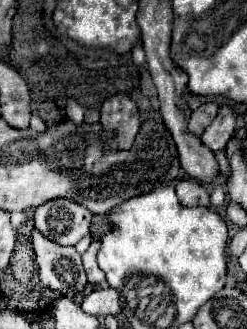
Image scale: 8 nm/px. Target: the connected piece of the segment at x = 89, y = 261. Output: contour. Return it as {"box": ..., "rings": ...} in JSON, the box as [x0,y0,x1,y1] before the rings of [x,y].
{"box":[82,240,105,284],"rings":[[[93,240],[88,250],[82,254],[83,267],[90,284],[100,284],[102,280],[105,280],[105,273],[100,269],[96,259],[96,253],[99,248],[100,242],[98,240]]]}

